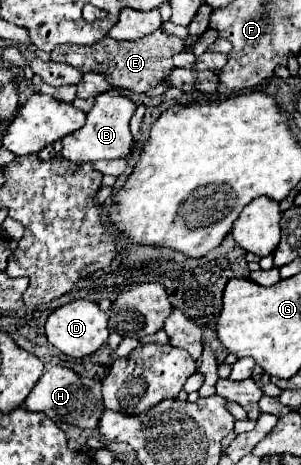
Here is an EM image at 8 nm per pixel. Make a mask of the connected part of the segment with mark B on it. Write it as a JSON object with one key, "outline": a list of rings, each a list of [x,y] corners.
{"outline":[[[110,89],[94,99],[94,107],[86,115],[86,123],[82,129],[66,135],[62,139],[62,157],[84,163],[84,161],[98,161],[98,159],[122,159],[128,157],[134,139],[130,133],[130,117],[134,115],[136,105],[132,99],[120,95],[116,89]]]}

